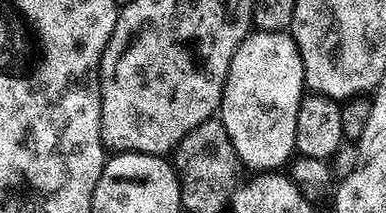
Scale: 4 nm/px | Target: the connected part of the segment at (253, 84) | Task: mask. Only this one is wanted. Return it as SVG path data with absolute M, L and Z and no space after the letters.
M256 29L240 42L230 61L218 123L230 137L245 168L253 167L251 170L256 173L272 173L293 158L298 109L305 94L302 57L287 30Z

